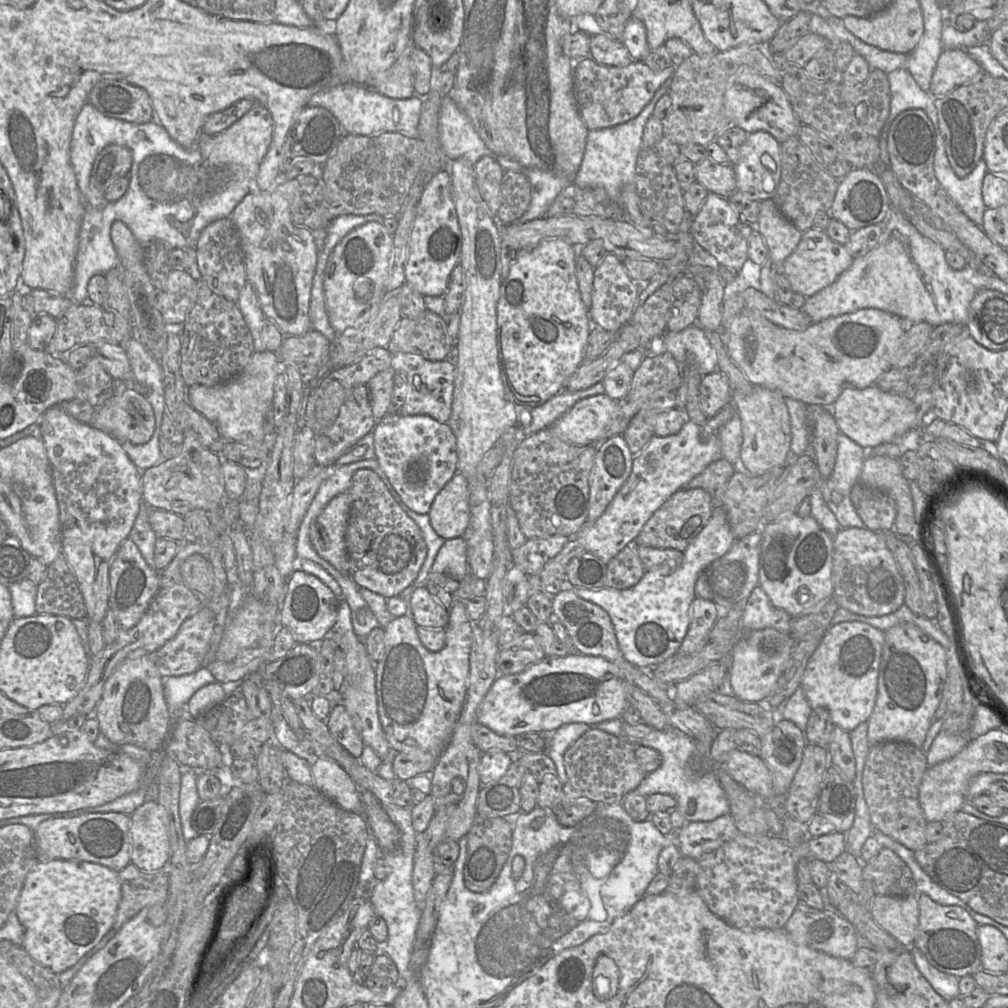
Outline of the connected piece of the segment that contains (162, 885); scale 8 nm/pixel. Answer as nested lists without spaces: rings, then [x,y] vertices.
[[[129,863],[118,872],[121,887],[121,900],[113,924],[119,930],[127,921],[142,909],[155,905],[165,905],[169,878],[165,869],[144,872]]]

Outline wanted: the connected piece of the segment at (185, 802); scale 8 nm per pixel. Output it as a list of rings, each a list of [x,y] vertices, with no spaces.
[[[183,769],[179,794],[179,816],[184,839],[188,842],[198,834],[191,825],[192,814],[200,799],[197,792],[196,769]]]

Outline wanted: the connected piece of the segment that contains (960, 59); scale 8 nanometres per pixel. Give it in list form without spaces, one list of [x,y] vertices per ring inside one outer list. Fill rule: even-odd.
[[[943,49],[935,66],[929,92],[941,97],[955,88],[978,79],[983,72],[981,66],[965,49]]]

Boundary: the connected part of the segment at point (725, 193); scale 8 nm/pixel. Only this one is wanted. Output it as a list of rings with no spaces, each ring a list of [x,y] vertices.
[[[711,158],[694,164],[696,180],[710,193],[728,198],[736,189],[734,166],[731,163],[719,164]]]

